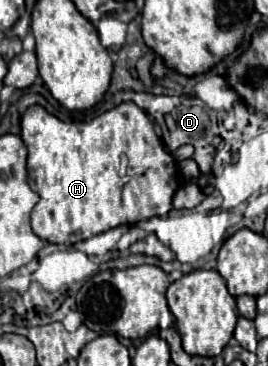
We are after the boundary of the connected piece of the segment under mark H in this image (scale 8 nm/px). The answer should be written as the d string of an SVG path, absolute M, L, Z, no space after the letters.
M133 101L121 103L81 123L65 123L47 113L41 105L33 105L23 113L21 137L28 151L29 187L39 193L39 203L31 211L31 227L35 235L47 243L73 245L123 223L167 215L171 211L171 197L181 187L177 161L155 135L147 113Z

